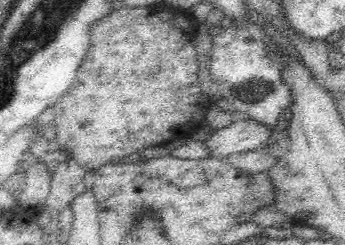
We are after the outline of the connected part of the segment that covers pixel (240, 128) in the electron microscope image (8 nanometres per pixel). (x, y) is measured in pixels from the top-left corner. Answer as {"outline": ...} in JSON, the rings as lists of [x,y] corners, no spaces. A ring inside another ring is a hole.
{"outline":[[[236,117],[233,123],[222,127],[221,129],[211,130],[209,133],[209,145],[205,144],[207,148],[207,157],[208,158],[228,158],[228,155],[241,153],[244,151],[251,151],[258,149],[261,145],[266,144],[268,137],[271,135],[271,128],[265,126],[265,124],[257,123],[255,120],[245,119],[241,117]]]}

